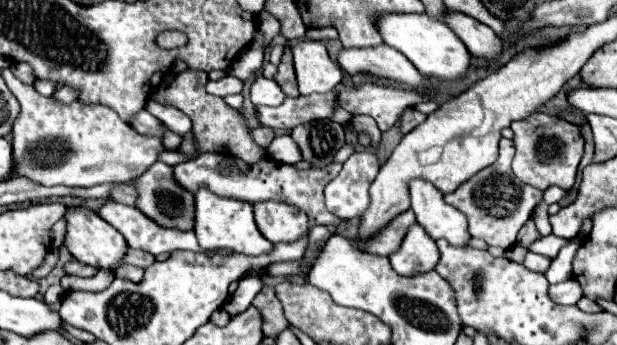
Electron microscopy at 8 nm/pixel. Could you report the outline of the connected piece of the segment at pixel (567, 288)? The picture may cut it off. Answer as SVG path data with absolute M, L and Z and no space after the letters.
M574 278L550 286L550 298L558 304L576 304L584 296L582 288L578 288L578 282Z

